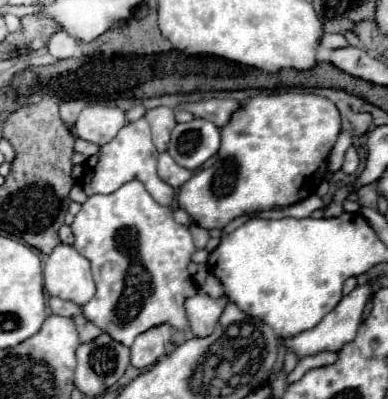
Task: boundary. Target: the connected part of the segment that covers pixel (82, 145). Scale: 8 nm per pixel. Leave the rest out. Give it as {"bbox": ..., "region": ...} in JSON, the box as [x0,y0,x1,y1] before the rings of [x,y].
{"bbox":[75,138,99,156],"region":[[[77,138],[77,140],[75,140],[75,152],[81,152],[81,154],[85,154],[85,156],[93,156],[93,154],[99,152],[99,146],[97,146],[97,144],[91,144],[91,142],[87,142],[87,140]]]}

